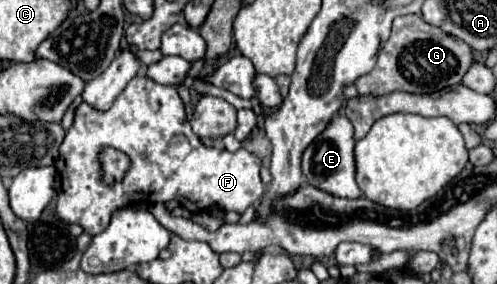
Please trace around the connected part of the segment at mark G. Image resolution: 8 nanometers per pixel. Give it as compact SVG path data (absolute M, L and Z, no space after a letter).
M412 22L404 24L406 26L394 26L388 42L378 52L378 62L374 70L354 82L358 92L368 96L386 96L392 92L434 94L448 86L462 84L464 74L474 62L472 48L446 32L422 32Z

